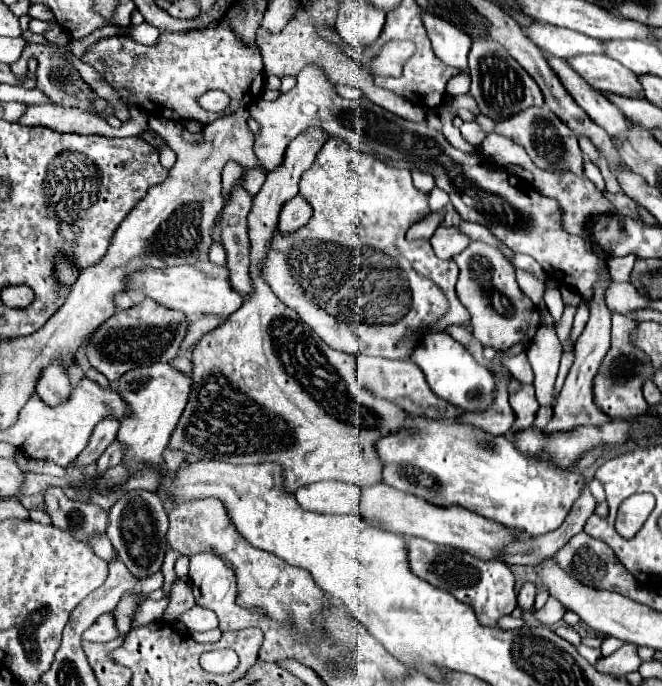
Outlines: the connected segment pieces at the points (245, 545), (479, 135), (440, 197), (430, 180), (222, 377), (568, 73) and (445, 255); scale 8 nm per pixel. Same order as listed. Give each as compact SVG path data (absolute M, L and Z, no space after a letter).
M194 499L186 503L178 503L170 513L170 529L168 529L168 545L182 555L194 555L200 551L214 551L222 557L236 573L238 579L238 603L244 607L260 607L266 615L276 621L294 619L296 621L296 639L302 635L314 635L312 615L322 607L330 605L330 599L322 593L322 589L314 583L312 575L304 569L292 567L276 555L252 547L230 523L230 515L226 505L220 499Z
M472 121L472 123L462 123L460 133L462 133L462 137L464 137L468 143L472 143L472 145L480 145L480 141L486 137L484 131L482 131L474 121Z
M434 187L434 189L430 191L430 209L432 209L432 211L438 211L438 209L446 207L446 203L450 203L448 195L446 195L442 189Z
M414 169L414 171L412 171L412 179L414 179L414 185L416 185L418 189L422 189L422 191L430 191L430 189L434 187L434 177L432 177L430 173L426 173L426 171Z
M320 127L302 131L288 145L284 163L276 171L268 173L260 193L256 195L248 215L252 293L244 299L244 305L236 313L226 317L226 321L214 331L202 335L202 339L192 347L192 391L180 423L170 437L172 449L182 449L184 453L204 459L228 463L278 461L284 467L286 491L296 491L306 483L326 479L346 481L360 487L384 483L384 463L378 457L376 443L382 437L404 433L410 419L410 413L404 413L394 403L374 397L362 389L356 379L356 357L328 347L310 327L306 327L306 323L302 323L294 309L280 303L280 299L270 291L270 285L262 279L262 267L276 233L278 215L282 207L298 195L298 181L302 173L310 169L326 139L328 135Z
M542 51L546 59L550 59L550 67L554 67L556 75L562 79L562 85L572 95L572 99L590 115L594 123L604 127L610 137L616 137L620 131L626 131L630 123L614 103L610 103L598 89L590 87L570 65L566 59L558 59L546 51Z
M439 226L431 237L430 243L440 259L452 259L454 255L462 253L470 245L471 240L457 228Z

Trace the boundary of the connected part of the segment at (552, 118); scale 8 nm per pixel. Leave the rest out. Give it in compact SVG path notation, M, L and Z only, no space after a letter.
M546 105L542 107L528 107L526 111L520 111L518 115L512 115L510 119L504 119L502 123L496 123L494 133L510 137L514 143L522 145L530 159L536 163L536 167L544 171L572 171L576 175L584 173L582 167L582 151L578 147L578 137L574 131L570 131Z

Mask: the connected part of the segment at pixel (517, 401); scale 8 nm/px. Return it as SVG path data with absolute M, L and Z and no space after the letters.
M522 385L522 389L514 395L510 395L510 407L514 409L516 421L510 429L510 433L514 431L526 431L526 427L532 425L536 411L538 411L538 401L534 397L534 387L532 385Z

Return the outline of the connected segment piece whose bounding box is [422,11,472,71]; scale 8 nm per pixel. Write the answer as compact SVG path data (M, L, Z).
M422 11L422 23L432 41L436 57L446 65L466 71L466 59L472 39L464 31L458 31L458 27L454 27L452 23L444 23L444 19L438 19L438 15L430 15L428 11Z

